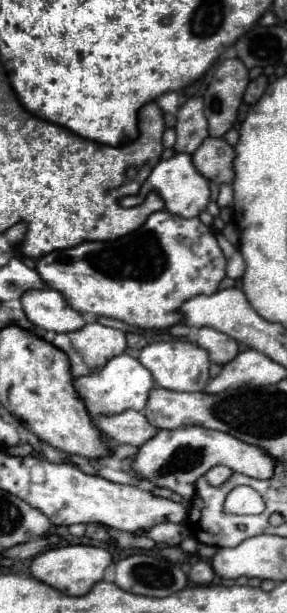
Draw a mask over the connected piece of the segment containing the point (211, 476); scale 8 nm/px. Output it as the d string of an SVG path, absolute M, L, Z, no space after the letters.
M214 466L214 468L210 468L206 472L206 478L208 478L208 482L212 486L220 486L220 484L224 484L230 478L230 474L232 474L230 468L226 468L226 466Z

